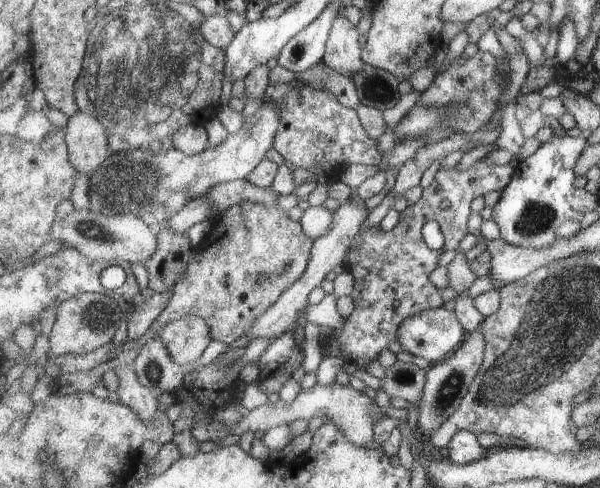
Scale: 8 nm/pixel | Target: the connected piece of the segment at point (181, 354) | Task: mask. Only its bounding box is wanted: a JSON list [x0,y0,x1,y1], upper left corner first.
[158,315,213,367]

